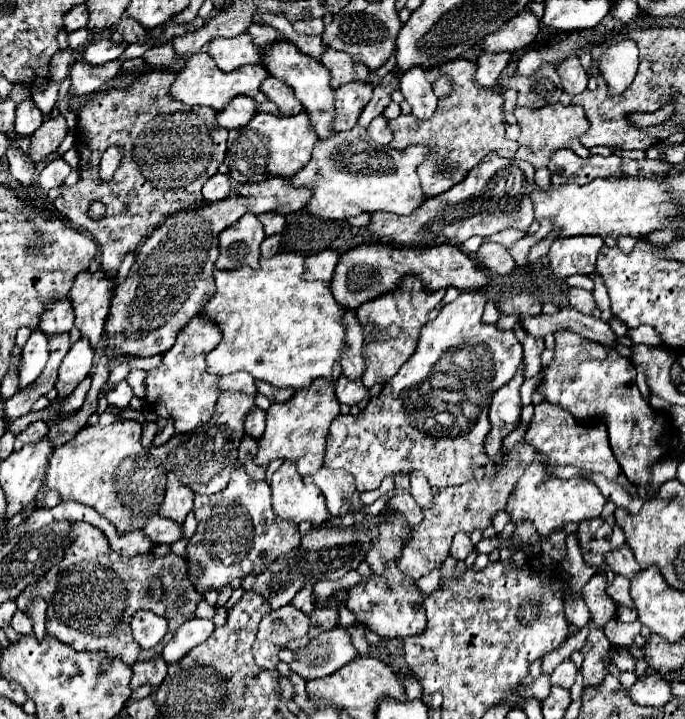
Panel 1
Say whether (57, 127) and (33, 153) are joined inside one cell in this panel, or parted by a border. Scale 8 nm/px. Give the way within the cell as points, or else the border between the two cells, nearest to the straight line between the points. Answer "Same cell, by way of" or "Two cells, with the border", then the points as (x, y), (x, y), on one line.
Same cell, by way of (37, 145)

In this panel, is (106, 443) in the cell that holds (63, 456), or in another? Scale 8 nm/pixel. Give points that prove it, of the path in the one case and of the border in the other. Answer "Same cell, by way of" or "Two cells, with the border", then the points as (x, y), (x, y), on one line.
Same cell, by way of (86, 457)

